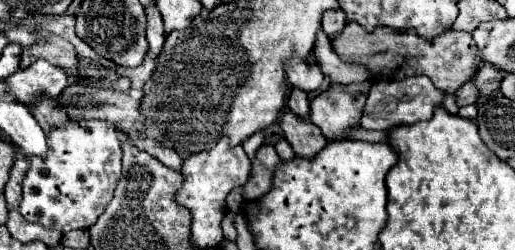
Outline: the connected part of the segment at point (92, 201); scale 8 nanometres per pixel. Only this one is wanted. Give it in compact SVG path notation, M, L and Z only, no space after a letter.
M67 120L63 126L51 128L47 134L47 152L43 158L27 156L29 168L23 178L23 198L19 212L27 222L37 222L47 230L67 234L71 230L87 230L103 214L113 198L115 186L121 178L121 144L113 126L103 120Z

